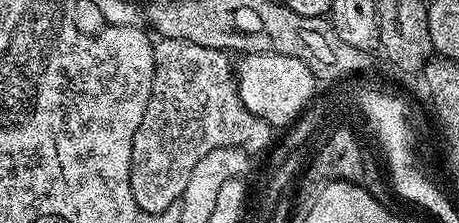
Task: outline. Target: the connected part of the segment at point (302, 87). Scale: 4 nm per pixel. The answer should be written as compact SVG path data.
M245 54L244 59L235 68L236 88L240 94L240 99L244 106L252 112L253 115L264 119L272 124L273 128L280 128L284 124L284 120L290 119L296 112L300 110L300 105L309 99L309 91L312 90L312 80L309 79L308 66L302 61L298 61L294 57L286 57L285 55L250 55Z

